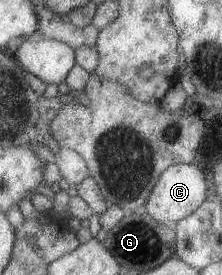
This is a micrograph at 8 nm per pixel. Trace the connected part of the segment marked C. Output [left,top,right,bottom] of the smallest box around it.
[145,164,206,226]

